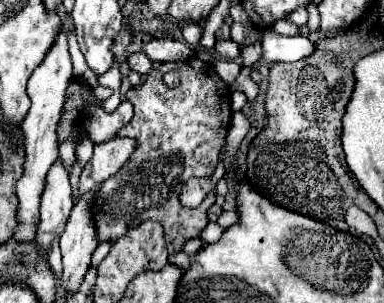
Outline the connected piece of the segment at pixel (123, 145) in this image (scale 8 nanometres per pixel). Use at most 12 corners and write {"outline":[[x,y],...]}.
{"outline":[[133,139],[97,143],[83,167],[79,193],[96,191],[123,167]]}

